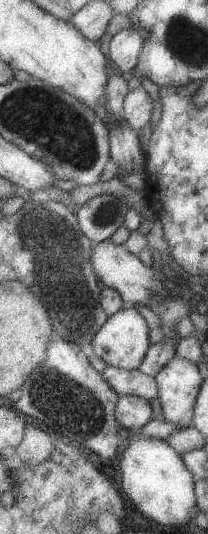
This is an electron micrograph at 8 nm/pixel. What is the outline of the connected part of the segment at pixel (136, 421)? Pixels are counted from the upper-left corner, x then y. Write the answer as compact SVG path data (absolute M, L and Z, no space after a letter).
M119 395L114 417L121 428L137 430L152 420L150 403L133 395Z

